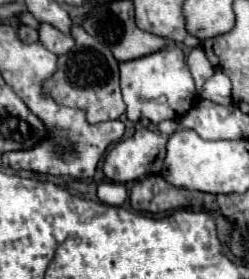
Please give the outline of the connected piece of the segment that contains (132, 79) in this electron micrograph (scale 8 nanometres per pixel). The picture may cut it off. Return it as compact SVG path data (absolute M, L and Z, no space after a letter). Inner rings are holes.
M167 41L167 45L155 53L119 63L119 71L123 101L127 105L125 115L133 123L139 119L149 119L153 125L157 125L165 119L179 119L195 105L197 95L193 77L185 63L183 51L173 41Z

